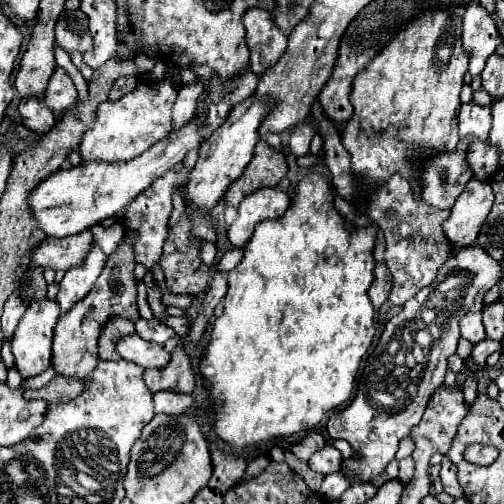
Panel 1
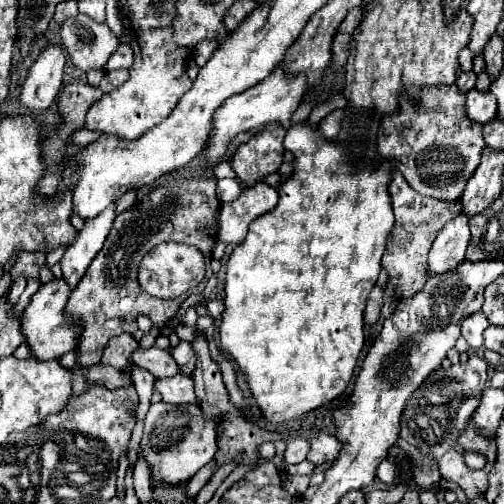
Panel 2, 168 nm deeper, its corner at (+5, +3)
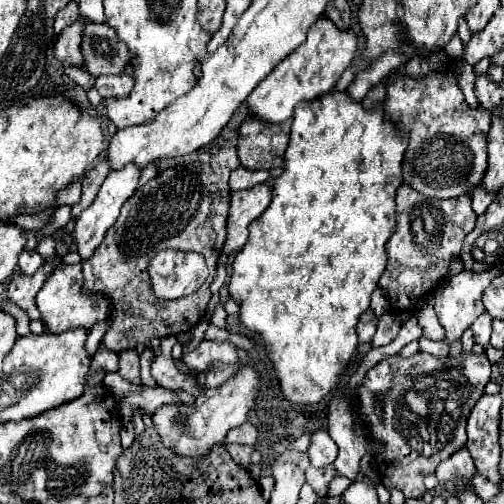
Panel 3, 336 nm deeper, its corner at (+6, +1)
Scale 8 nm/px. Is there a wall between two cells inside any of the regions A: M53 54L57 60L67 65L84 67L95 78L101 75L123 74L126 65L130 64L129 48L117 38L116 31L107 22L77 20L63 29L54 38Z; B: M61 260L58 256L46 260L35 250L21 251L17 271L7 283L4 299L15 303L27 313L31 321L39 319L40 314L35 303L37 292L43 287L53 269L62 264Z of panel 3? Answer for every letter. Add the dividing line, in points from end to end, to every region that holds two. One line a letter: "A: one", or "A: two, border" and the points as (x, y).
A: two, border (84, 20), (79, 45), (83, 65)
B: two, border (45, 259), (44, 263), (33, 274), (16, 271)

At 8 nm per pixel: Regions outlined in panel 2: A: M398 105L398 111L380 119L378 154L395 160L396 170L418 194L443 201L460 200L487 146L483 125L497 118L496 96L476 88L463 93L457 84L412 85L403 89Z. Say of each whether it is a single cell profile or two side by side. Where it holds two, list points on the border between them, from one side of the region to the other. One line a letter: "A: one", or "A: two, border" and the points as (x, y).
A: two, border (466, 93), (464, 108), (467, 116), (482, 125)

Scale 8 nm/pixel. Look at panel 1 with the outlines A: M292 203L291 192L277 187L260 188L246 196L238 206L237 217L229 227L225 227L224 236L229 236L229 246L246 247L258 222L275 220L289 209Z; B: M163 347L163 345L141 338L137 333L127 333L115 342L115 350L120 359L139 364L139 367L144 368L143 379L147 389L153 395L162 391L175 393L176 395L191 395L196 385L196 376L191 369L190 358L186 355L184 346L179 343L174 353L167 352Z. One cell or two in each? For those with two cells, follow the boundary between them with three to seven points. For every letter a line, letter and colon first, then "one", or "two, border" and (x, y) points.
A: one
B: two, border (171, 353), (170, 359), (161, 367), (144, 369)

